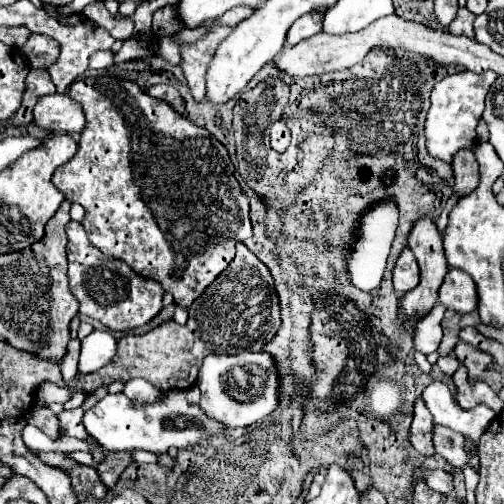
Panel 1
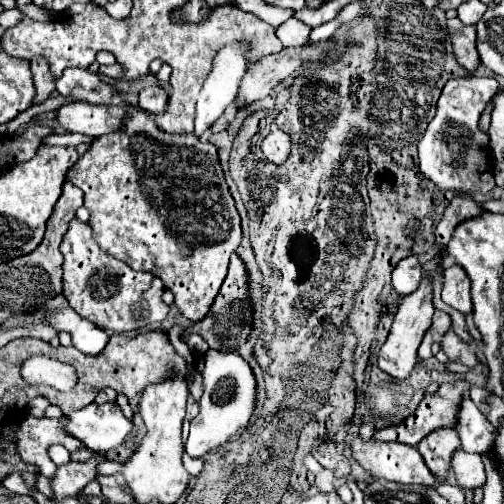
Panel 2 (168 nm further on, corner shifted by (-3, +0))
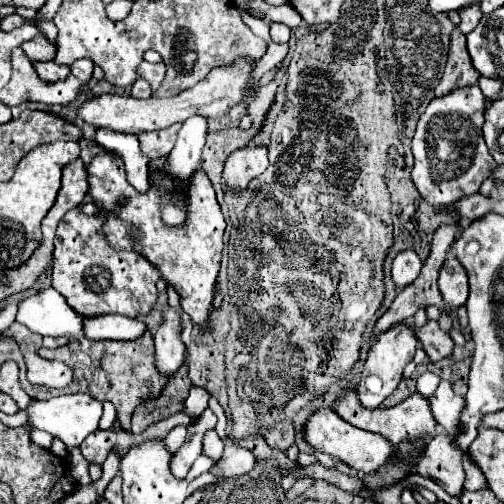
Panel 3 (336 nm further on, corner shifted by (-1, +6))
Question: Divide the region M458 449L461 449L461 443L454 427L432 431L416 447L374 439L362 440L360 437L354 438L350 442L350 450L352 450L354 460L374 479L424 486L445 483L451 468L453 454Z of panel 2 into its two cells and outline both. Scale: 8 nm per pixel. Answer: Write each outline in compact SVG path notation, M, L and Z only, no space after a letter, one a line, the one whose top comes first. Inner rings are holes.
M440 428L434 430L422 439L416 446L428 470L437 483L445 483L448 471L451 468L453 454L461 449L461 443L456 429Z
M357 437L350 442L350 450L352 450L354 460L374 479L410 485L437 485L437 479L434 478L430 470L426 467L424 458L422 458L416 447L394 442L376 441L374 439L362 440L362 438Z

